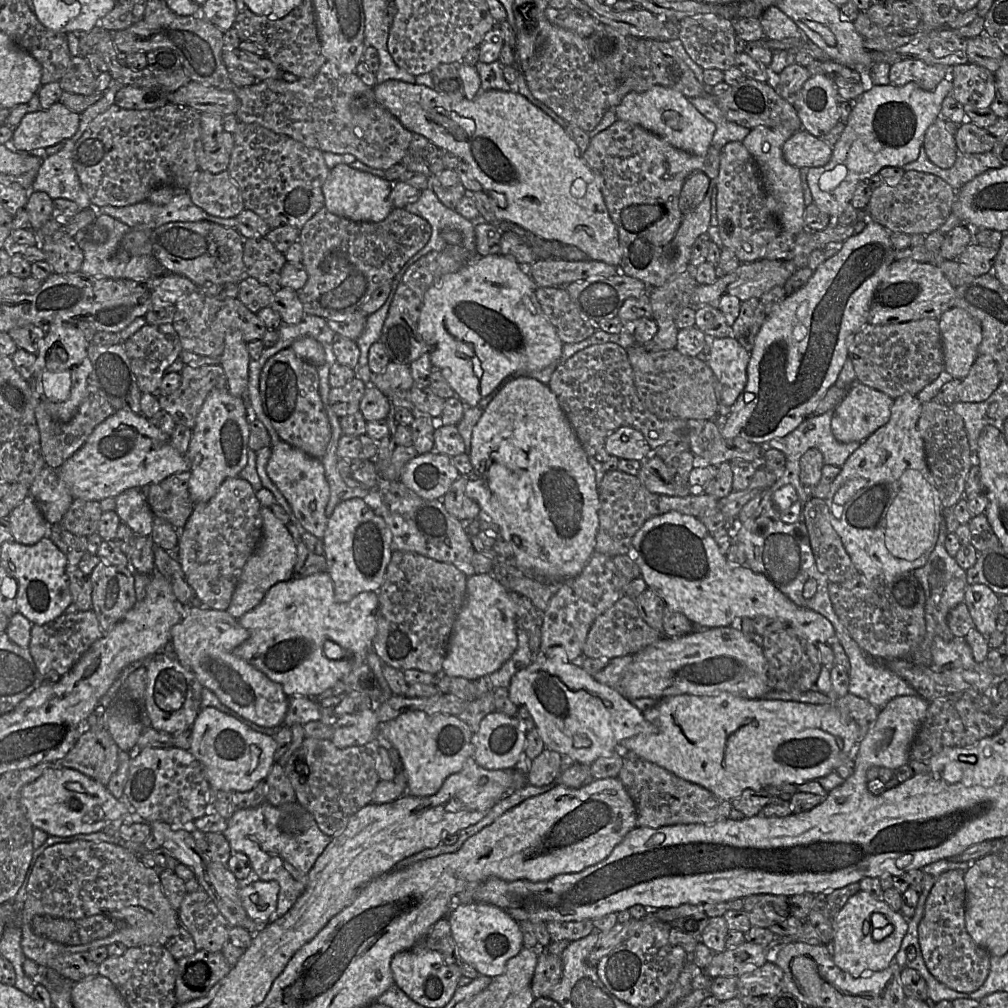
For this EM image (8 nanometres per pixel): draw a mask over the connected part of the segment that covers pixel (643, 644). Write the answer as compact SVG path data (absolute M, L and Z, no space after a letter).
M624 596L596 618L588 632L583 654L588 658L608 659L634 655L663 637L665 636L661 632L641 618L636 600Z

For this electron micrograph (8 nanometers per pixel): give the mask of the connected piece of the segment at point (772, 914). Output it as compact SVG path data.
M755 894L742 899L752 926L769 928L790 916L789 897L785 895Z

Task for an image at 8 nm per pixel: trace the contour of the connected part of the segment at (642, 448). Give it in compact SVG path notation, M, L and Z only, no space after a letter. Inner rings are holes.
M621 426L611 432L604 447L609 455L638 461L647 458L652 450L644 435L630 426Z

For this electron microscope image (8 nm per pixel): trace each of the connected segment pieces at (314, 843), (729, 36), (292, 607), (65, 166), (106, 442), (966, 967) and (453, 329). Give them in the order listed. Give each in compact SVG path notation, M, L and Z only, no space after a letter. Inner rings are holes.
M265 801L253 808L237 809L227 820L222 834L233 852L242 852L249 858L260 880L278 883L277 907L269 922L282 917L302 895L310 869L331 839L320 831L312 814L297 801L280 806Z
M704 14L679 21L679 40L690 58L702 69L722 72L734 66L735 38L733 21Z
M327 571L278 582L268 590L258 606L238 620L249 631L249 637L233 653L279 683L287 697L315 697L334 686L337 681L342 681L354 669L367 664L367 655L373 650L373 639L377 632L377 609L378 594L374 591L362 592L349 602L338 602ZM328 640L345 650L344 658L330 660L325 657L324 643Z
M61 149L44 157L32 189L45 192L52 200L74 201L81 210L93 208L73 166L72 151Z
M116 410L56 471L74 499L101 501L117 497L127 489L153 485L172 474L190 471L190 462L174 448L171 436L162 432L151 419Z
M964 871L943 873L933 885L918 925L918 938L924 962L931 974L949 988L964 993L978 990L986 981L991 955L977 945L966 930L966 885Z
M479 255L474 263L443 275L426 291L418 332L430 346L429 357L433 367L441 371L456 396L468 407L476 406L493 390L500 390L509 381L525 376L527 372L560 362L564 343L537 300L537 288L527 270L515 260L503 255Z

